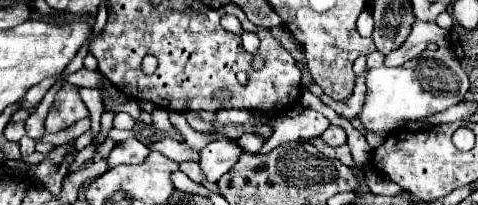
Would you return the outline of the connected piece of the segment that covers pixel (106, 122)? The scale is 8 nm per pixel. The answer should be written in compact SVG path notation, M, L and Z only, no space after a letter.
M104 111L101 116L101 131L99 136L94 138L93 142L96 145L103 143L112 127L112 120L116 115L115 112L112 111Z

